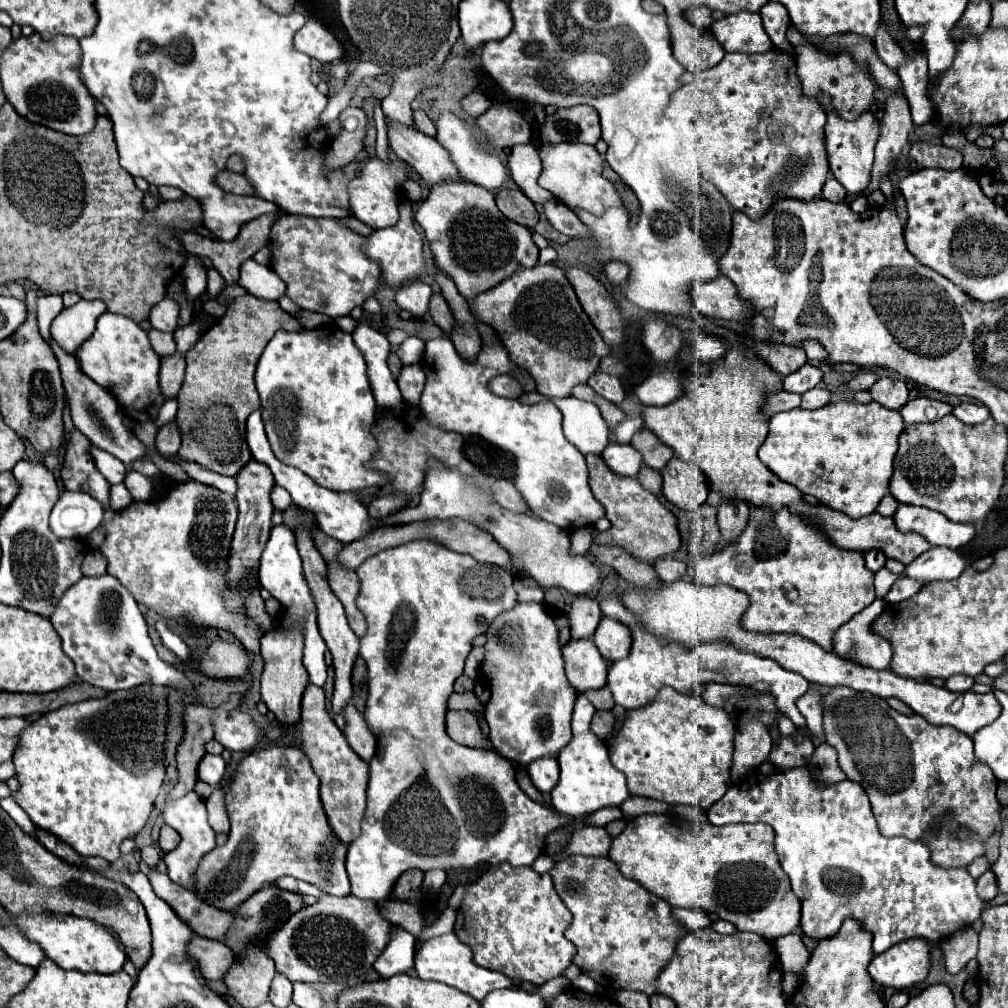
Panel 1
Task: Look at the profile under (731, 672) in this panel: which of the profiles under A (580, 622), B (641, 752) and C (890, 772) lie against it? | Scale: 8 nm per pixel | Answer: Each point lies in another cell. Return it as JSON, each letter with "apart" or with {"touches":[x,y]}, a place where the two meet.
{"A":{"touches":[600,609]},"B":{"touches":[657,693]},"C":{"touches":[822,714]}}

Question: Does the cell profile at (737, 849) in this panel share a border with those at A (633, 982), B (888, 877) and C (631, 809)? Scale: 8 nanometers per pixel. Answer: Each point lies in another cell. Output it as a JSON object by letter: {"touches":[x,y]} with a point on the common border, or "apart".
{"A":{"touches":[639,882]},"B":{"touches":[775,852]},"C":{"touches":[648,814]}}

